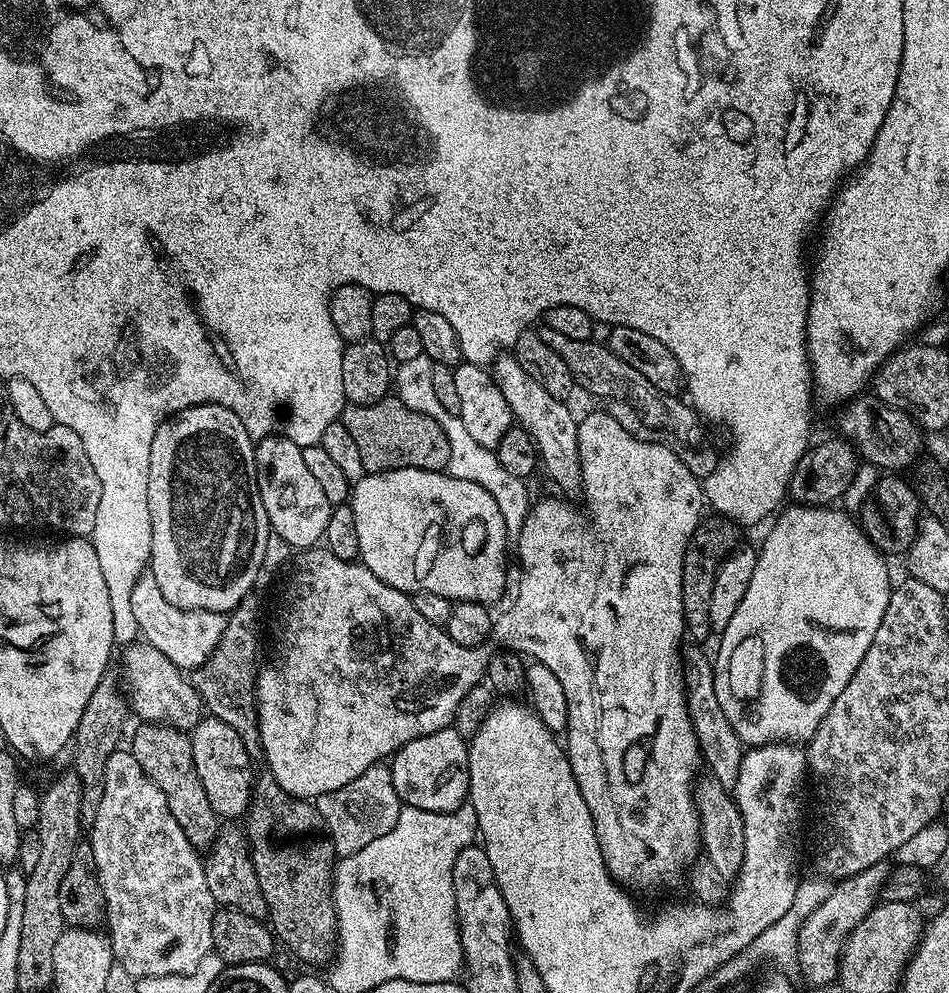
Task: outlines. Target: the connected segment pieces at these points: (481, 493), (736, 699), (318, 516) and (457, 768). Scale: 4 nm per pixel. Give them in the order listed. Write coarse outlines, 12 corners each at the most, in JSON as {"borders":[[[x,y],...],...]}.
{"borders":[[[447,471],[350,488],[359,559],[399,592],[489,606],[497,502]],[[793,503],[714,655],[748,746],[811,740],[890,602],[847,511]],[[285,436],[255,445],[271,531],[293,549],[324,539],[334,505]],[[452,726],[406,742],[390,760],[401,802],[464,805],[469,741]]]}

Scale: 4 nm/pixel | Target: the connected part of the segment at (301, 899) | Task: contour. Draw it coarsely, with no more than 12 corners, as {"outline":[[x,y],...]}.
{"outline":[[255,781],[246,813],[277,941],[327,965],[338,855],[315,803]]}

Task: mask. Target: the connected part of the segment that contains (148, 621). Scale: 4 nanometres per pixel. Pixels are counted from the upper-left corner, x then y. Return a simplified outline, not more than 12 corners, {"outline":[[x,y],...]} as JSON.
{"outline":[[138,578],[130,607],[143,643],[195,670],[214,654],[228,616],[182,610]]}

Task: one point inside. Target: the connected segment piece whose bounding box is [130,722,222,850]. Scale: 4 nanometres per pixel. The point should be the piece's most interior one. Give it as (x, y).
(165, 752)

